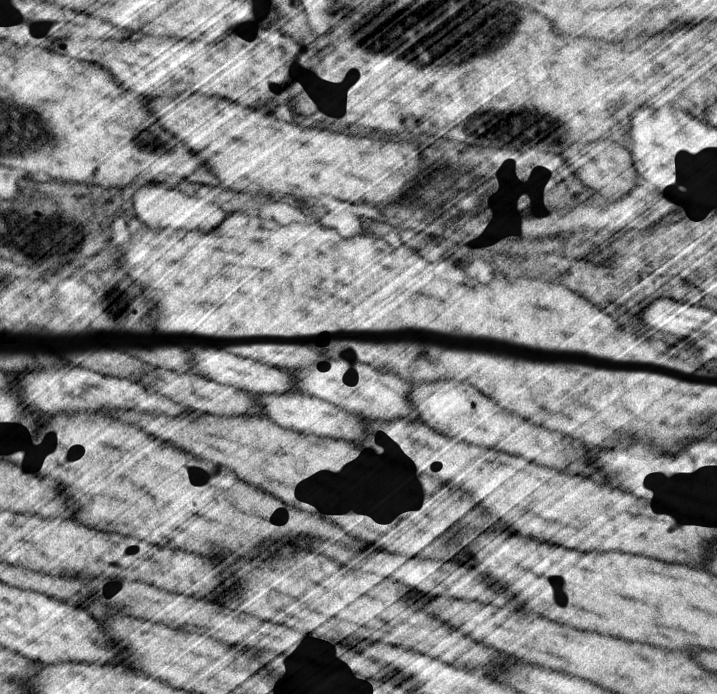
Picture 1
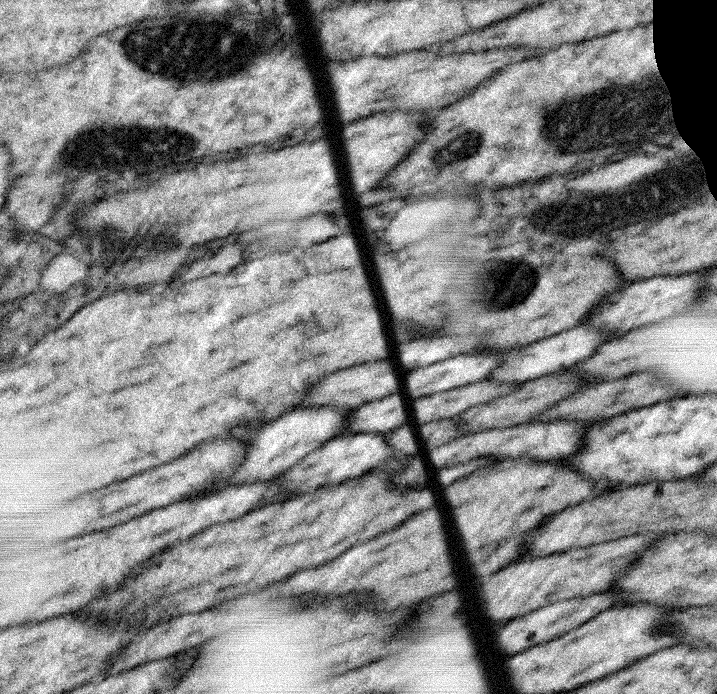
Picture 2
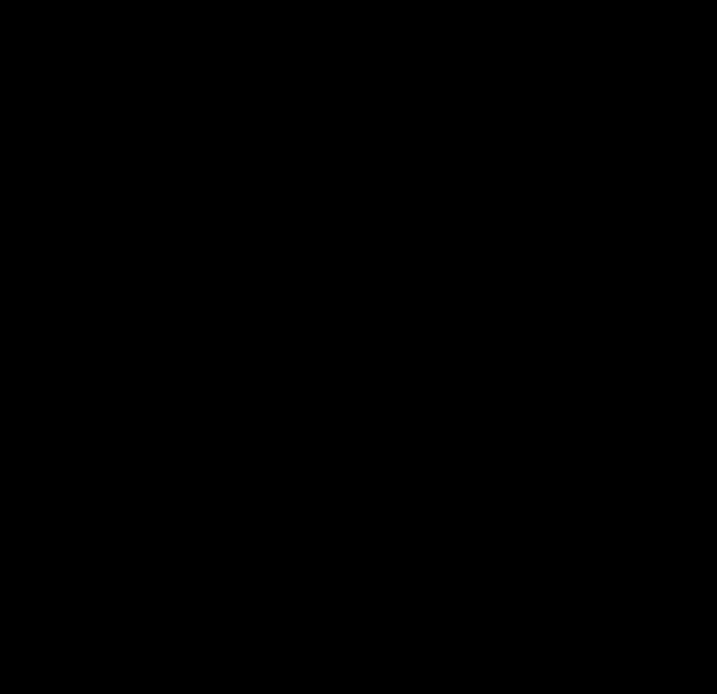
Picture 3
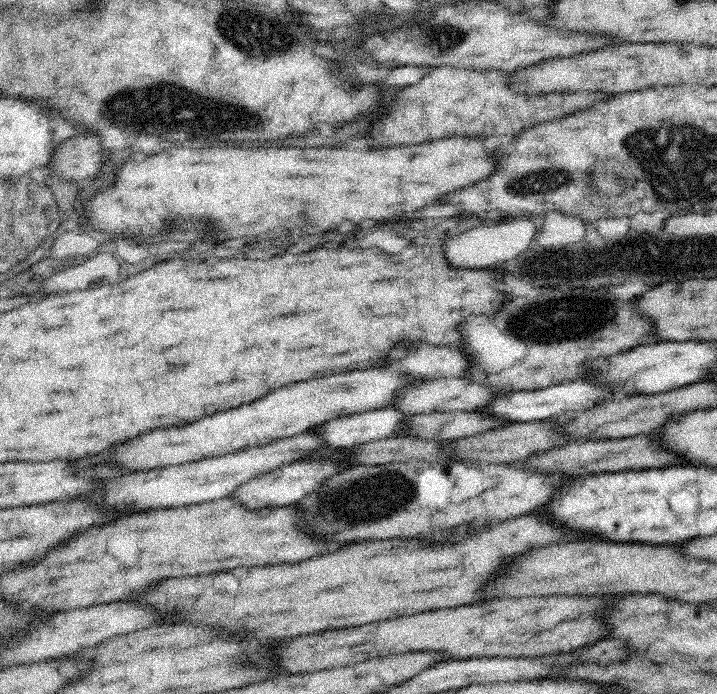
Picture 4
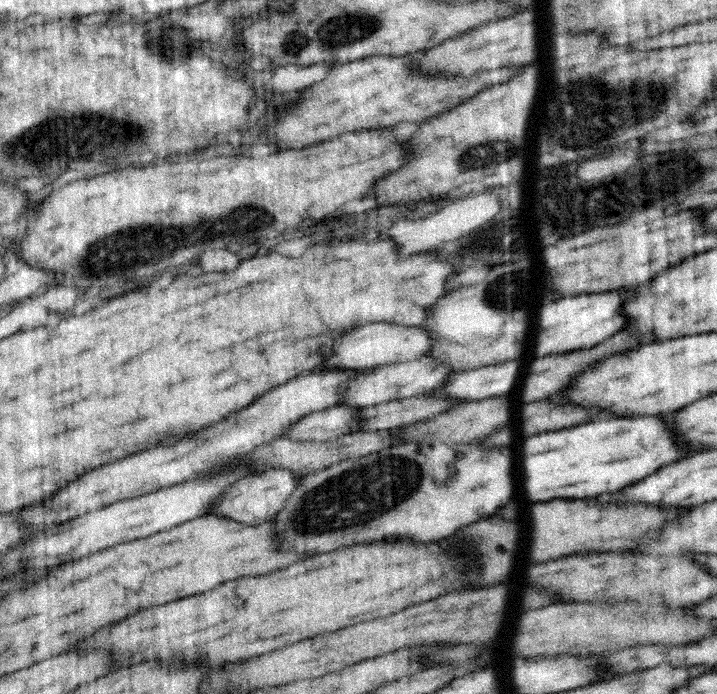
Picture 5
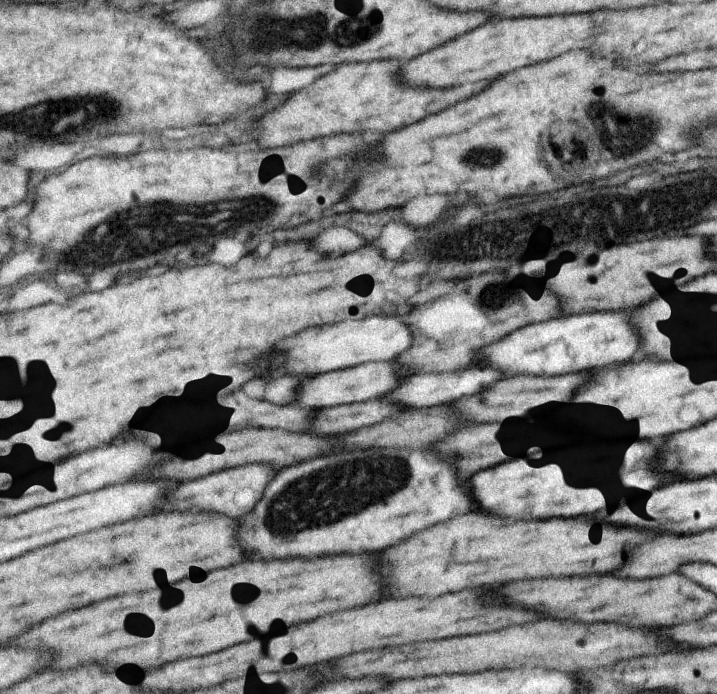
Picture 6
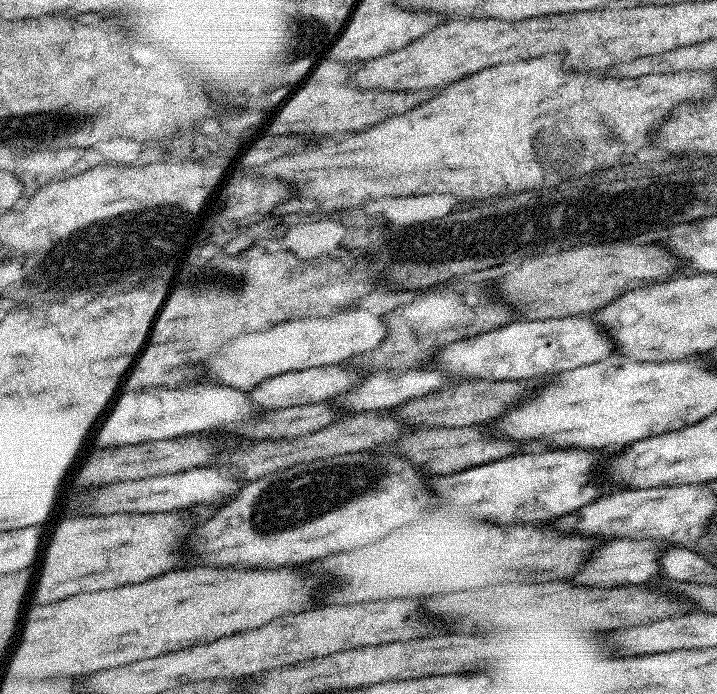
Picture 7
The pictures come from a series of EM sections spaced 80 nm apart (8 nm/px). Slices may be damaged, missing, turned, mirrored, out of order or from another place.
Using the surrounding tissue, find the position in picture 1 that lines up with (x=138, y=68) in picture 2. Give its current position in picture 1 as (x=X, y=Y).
(x=519, y=47)

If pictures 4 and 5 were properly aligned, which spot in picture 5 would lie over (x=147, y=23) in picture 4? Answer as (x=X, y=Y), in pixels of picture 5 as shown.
(x=70, y=54)

